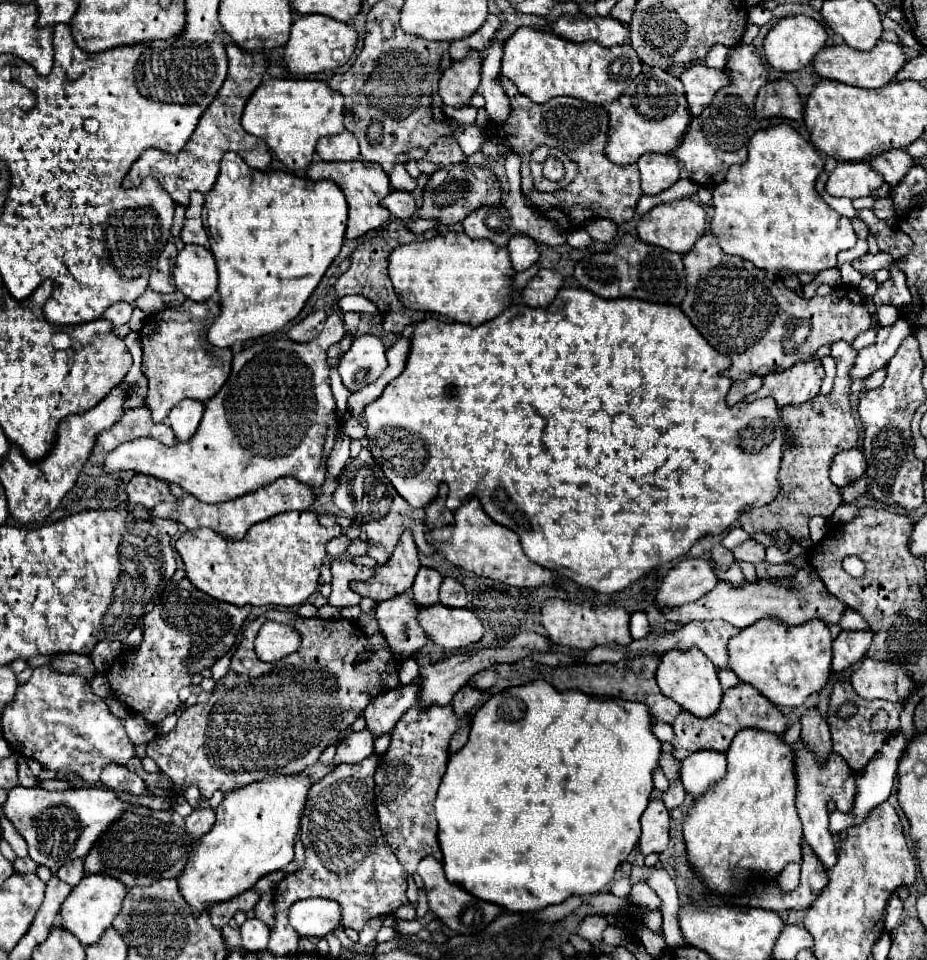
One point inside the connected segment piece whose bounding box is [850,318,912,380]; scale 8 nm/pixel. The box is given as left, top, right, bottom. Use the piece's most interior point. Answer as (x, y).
(868, 359)

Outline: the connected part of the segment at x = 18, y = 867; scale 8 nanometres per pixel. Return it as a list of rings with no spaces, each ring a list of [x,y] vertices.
[[[26,856],[26,858],[16,858],[16,860],[14,860],[14,870],[20,872],[20,874],[36,872],[36,868],[38,868],[38,864],[36,864],[30,856]]]

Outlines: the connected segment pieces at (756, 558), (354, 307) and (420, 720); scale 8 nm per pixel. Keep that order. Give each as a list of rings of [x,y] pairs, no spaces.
[[[748,538],[748,540],[742,542],[740,546],[736,546],[732,552],[734,552],[734,558],[736,558],[736,560],[744,560],[744,562],[758,564],[758,562],[764,560],[766,546],[760,544],[758,540],[754,540],[754,538]]]
[[[347,295],[344,296],[344,298],[340,298],[340,300],[338,300],[338,308],[340,308],[342,312],[368,312],[368,314],[372,314],[372,316],[380,314],[378,308],[376,308],[368,298],[364,298],[364,296],[360,295]]]
[[[414,704],[392,730],[390,748],[384,754],[384,762],[376,772],[376,810],[380,828],[394,850],[398,862],[406,868],[410,876],[416,874],[416,866],[424,856],[434,856],[442,860],[442,850],[438,844],[438,826],[434,818],[434,798],[440,780],[448,764],[448,744],[450,738],[460,730],[470,726],[470,714],[456,716],[452,704],[422,708]]]

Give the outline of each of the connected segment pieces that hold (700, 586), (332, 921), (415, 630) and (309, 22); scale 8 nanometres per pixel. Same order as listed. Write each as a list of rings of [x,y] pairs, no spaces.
[[[686,558],[670,568],[662,586],[656,590],[658,606],[682,606],[710,592],[720,582],[712,564],[710,558]]]
[[[326,898],[298,900],[290,906],[288,922],[304,938],[324,938],[340,926],[340,908]]]
[[[398,594],[374,608],[380,632],[396,658],[410,658],[426,644],[426,634],[416,620],[416,604],[410,594]]]
[[[322,14],[298,16],[290,30],[290,40],[284,46],[284,64],[294,76],[308,76],[324,70],[334,70],[346,64],[356,46],[356,32],[350,24],[326,18]]]

